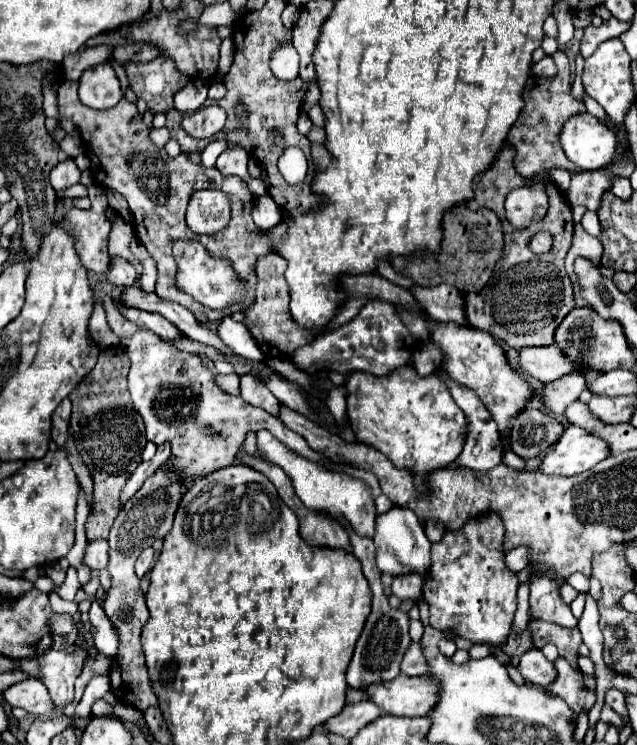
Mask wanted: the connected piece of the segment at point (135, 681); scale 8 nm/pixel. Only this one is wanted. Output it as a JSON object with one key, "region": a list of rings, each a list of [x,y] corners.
{"region":[[[165,464],[145,480],[143,488],[121,508],[111,532],[109,532],[109,576],[111,576],[111,588],[105,592],[103,610],[107,618],[113,622],[117,634],[119,634],[119,650],[111,664],[111,692],[121,704],[129,704],[141,712],[147,708],[157,708],[157,696],[151,690],[149,672],[145,666],[145,656],[141,652],[141,628],[149,618],[149,610],[145,604],[145,594],[139,588],[139,578],[135,576],[135,560],[141,554],[141,550],[149,548],[155,538],[163,538],[171,526],[173,516],[177,512],[177,506],[181,502],[183,492],[187,490],[187,482],[179,482],[175,474],[169,474]]]}

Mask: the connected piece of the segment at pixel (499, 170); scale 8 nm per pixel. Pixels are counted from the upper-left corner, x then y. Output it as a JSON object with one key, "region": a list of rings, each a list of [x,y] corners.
{"region":[[[503,148],[493,166],[473,184],[475,206],[489,208],[495,214],[505,214],[505,196],[509,190],[515,190],[523,184],[531,184],[531,178],[525,178],[513,170],[513,148]]]}

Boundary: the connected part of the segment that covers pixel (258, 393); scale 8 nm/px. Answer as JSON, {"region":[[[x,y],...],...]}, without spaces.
{"region":[[[241,376],[241,398],[251,406],[261,406],[273,416],[277,416],[279,406],[281,406],[277,398],[273,398],[269,388],[253,376]]]}

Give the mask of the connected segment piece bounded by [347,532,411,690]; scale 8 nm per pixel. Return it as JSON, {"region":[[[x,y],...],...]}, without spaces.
{"region":[[[349,532],[349,538],[351,538],[351,544],[353,544],[353,556],[361,562],[363,576],[367,578],[371,594],[373,594],[373,598],[371,598],[371,616],[367,616],[365,628],[363,628],[359,640],[357,640],[353,660],[351,660],[349,670],[347,670],[349,688],[363,690],[369,684],[379,684],[379,682],[385,682],[385,680],[393,680],[399,674],[401,660],[403,660],[403,656],[405,656],[405,652],[411,644],[409,614],[401,612],[399,608],[391,608],[391,604],[389,604],[389,600],[383,592],[381,570],[375,564],[375,544],[373,544],[373,540],[355,536],[353,532]]]}

